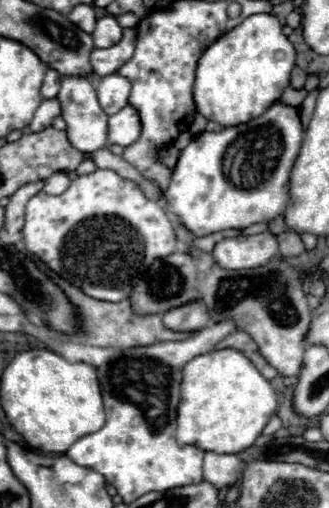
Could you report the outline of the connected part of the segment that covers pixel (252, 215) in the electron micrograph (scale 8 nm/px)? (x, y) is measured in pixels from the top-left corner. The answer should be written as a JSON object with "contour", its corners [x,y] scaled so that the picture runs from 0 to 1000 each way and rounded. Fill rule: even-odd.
{"contour":[[[836,199],[799,226],[739,242],[739,246],[720,246],[720,250],[684,250],[672,258],[617,258],[611,266],[587,270],[581,281],[550,297],[544,305],[544,317],[526,333],[526,348],[520,348],[520,360],[514,368],[502,372],[502,384],[508,392],[495,388],[502,396],[502,407],[508,407],[508,419],[520,423],[526,435],[538,435],[544,443],[556,443],[568,455],[581,455],[593,467],[611,467],[611,463],[641,463],[641,459],[660,459],[660,455],[684,455],[684,451],[745,451],[769,439],[818,439],[830,435],[842,423],[854,423],[866,415],[866,404],[878,396],[878,384],[872,384],[872,364],[878,364],[878,337],[891,329],[891,317],[909,301],[909,289],[915,289],[915,278],[921,278],[921,242],[915,242],[915,230],[909,230],[909,215],[903,211],[884,211],[884,207],[866,207],[854,199]]]}

